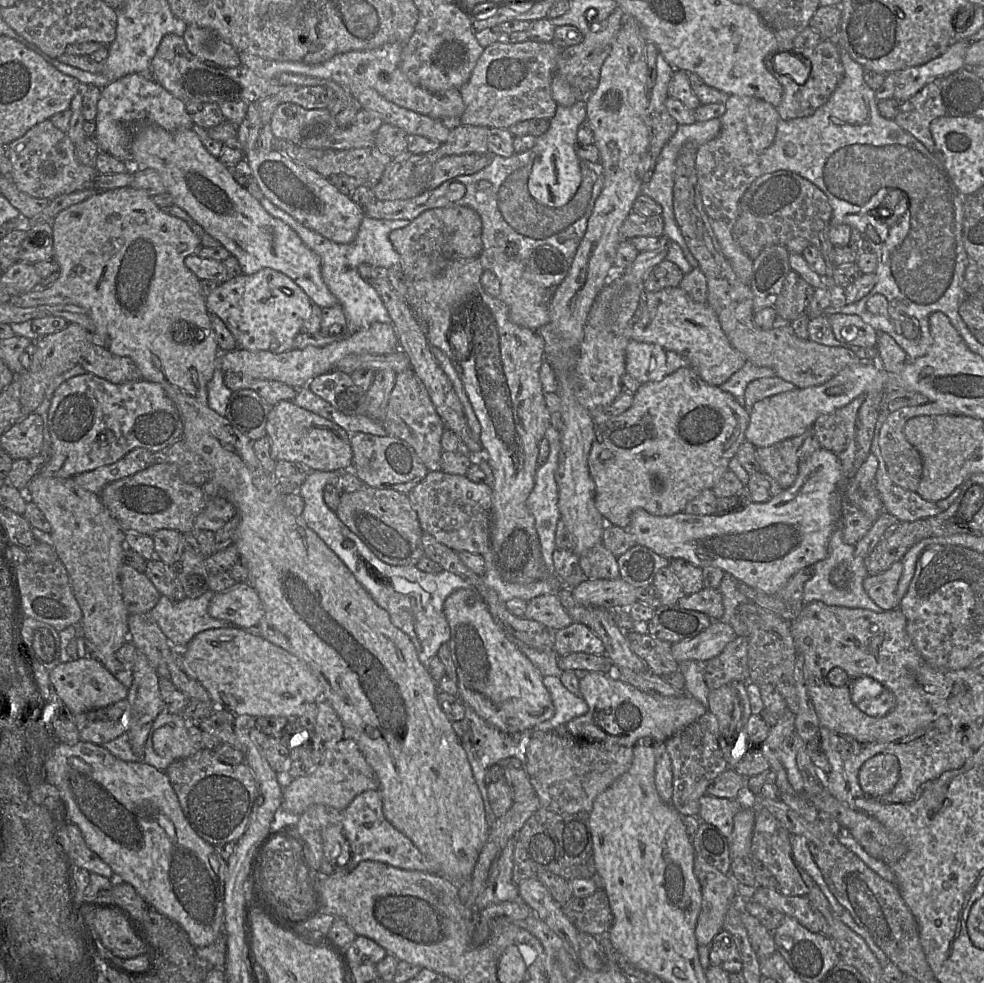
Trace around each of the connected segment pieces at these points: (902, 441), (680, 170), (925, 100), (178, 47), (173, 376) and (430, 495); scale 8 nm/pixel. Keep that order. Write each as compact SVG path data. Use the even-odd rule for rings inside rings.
M927 402L917 406L902 407L891 412L881 426L879 433L879 447L884 459L888 475L894 485L903 489L917 492L923 472L923 462L920 453L907 441L904 434L906 422L920 415L956 415L943 408L936 402Z
M689 141L678 153L674 174L673 210L685 242L706 276L707 303L716 313L730 344L747 362L771 368L777 377L801 389L824 384L845 367L860 363L861 359L847 348L826 346L810 339L798 338L790 325L762 330L754 324L753 293L750 284L743 283L737 277L723 255L704 210L696 170L699 147L695 142Z
M941 79L925 85L914 96L902 102L894 121L935 154L930 123L947 115L941 95Z
M167 34L163 37L150 62L149 73L157 83L184 103L190 101L216 104L227 101L252 103L268 96L275 96L283 87L277 78L263 78L242 65L222 68L213 62L200 60L189 52L184 38L176 34Z
M131 186L109 189L62 210L53 219L53 260L60 267L59 278L49 287L35 288L19 296L12 296L9 303L26 308L40 305L71 304L82 307L94 325L91 333L91 343L106 348L116 356L129 357L137 365L142 379L162 386L167 396L177 408L182 423L182 440L186 447L197 455L211 470L211 480L208 485L201 486L206 493L211 491L216 496L226 498L231 502L240 522L236 530L235 546L248 568L247 581L257 592L264 609L264 615L258 626L257 633L269 642L283 648L301 659L314 673L323 688L323 697L334 708L344 726L344 739L352 739L358 746L366 762L372 767L379 779L379 792L382 798L383 814L387 821L398 831L408 837L419 851L433 864L434 873L455 882L461 883L470 879L479 854L484 847L490 827L487 824L481 794L472 774L465 750L455 734L451 721L441 710L437 701L438 684L427 668L419 661L416 649L410 638L395 627L388 613L378 606L367 591L357 582L353 574L343 564L339 557L311 530L301 516L293 515L284 504L283 497L275 490L275 477L267 473L253 450L253 441L235 429L225 416L220 416L207 404L207 385L213 377L214 370L219 365L220 350L215 332L211 324L211 314L207 310L205 298L201 291L200 279L185 265L185 258L194 254L201 247L200 238L182 219L164 212L157 206L144 190Z
M428 471L407 494L422 530L436 541L455 552L468 551L482 555L489 549L492 488L486 483L475 483L466 475Z

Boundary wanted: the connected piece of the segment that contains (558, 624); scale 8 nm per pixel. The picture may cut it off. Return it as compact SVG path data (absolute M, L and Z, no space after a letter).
M556 593L531 599L527 603L523 617L540 622L555 631L574 623Z

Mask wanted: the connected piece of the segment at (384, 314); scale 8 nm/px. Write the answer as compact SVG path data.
M265 196L260 201L263 208L273 217L290 226L303 243L319 255L321 259L321 275L330 292L338 299L346 317L348 333L368 328L374 322L391 323L388 311L375 287L364 281L358 272L358 266L367 263L377 268L388 269L400 263L400 256L394 249L389 234L391 231L406 227L411 221L407 219L386 220L364 216L355 239L346 244L331 241L313 231L282 209L275 206Z

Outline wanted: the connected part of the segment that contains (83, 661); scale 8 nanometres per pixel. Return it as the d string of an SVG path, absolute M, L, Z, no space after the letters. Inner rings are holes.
M91 656L60 663L49 671L49 677L56 693L72 716L109 706L128 697L128 688L119 682L99 660Z

